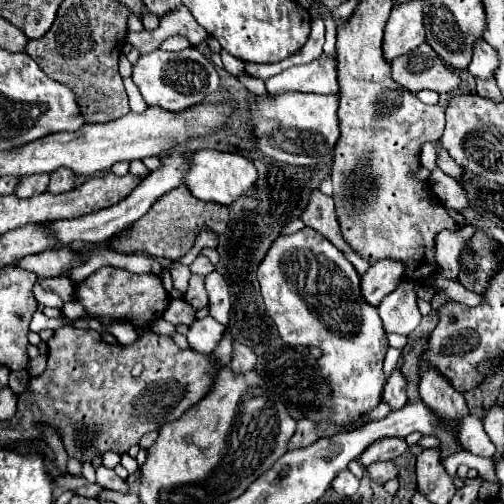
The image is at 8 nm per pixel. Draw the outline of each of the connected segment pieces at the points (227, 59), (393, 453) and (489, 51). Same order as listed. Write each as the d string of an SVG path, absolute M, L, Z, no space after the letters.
M221 50L221 60L223 60L223 68L225 68L229 74L233 74L233 76L243 74L243 70L245 70L245 62L241 62L239 58L235 58L235 56L231 56L229 52Z
M385 438L385 440L377 440L375 444L371 444L363 454L361 454L361 464L367 468L373 462L379 460L393 460L397 456L401 456L407 450L407 442L403 438Z
M477 40L473 50L473 62L469 64L469 72L473 78L479 78L479 80L495 78L497 52L493 52L493 48L485 44L485 40Z

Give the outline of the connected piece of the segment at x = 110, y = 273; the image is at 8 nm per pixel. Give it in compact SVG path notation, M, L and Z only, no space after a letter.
M99 268L81 284L75 286L77 302L93 316L99 316L101 322L111 320L129 320L135 328L149 328L165 308L169 306L169 294L163 290L159 276L155 274L131 274L121 268Z

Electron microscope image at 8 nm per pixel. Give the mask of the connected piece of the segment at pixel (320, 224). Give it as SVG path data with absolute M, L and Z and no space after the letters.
M313 190L313 196L309 196L309 204L305 206L305 212L301 214L301 220L305 222L305 226L315 228L327 240L331 240L347 256L347 260L353 264L353 268L359 272L359 276L363 276L363 272L367 272L369 262L363 260L359 254L355 254L349 248L349 244L345 244L345 240L341 238L333 198L321 194L319 190Z

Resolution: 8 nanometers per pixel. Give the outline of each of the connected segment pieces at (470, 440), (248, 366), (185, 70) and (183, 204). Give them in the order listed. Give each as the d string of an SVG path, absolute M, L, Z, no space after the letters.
M465 416L461 422L459 422L459 428L457 428L457 436L461 440L463 446L467 446L467 450L471 454L477 454L477 456L487 456L491 458L495 454L495 444L489 440L489 436L485 434L483 430L483 424L479 418L475 416Z
M235 344L235 352L233 352L233 360L229 364L229 368L237 374L243 374L247 370L253 370L257 362L257 356L253 354L251 348L243 346L243 344Z
M187 48L181 52L155 50L139 58L133 66L133 80L139 86L147 104L157 104L165 110L185 110L193 104L203 102L211 92L219 88L219 76L209 58L205 58L197 48Z
M181 184L179 188L161 196L141 220L137 220L131 228L127 228L127 234L123 238L115 240L113 248L121 254L141 252L141 254L155 256L155 258L163 256L163 258L175 260L179 256L185 256L193 248L193 244L195 244L197 236L203 232L203 228L221 236L227 228L227 222L229 222L229 210L225 206L197 200L189 192L189 188L185 188L185 184Z

